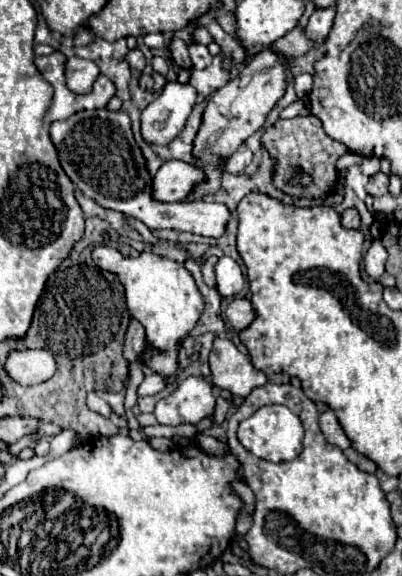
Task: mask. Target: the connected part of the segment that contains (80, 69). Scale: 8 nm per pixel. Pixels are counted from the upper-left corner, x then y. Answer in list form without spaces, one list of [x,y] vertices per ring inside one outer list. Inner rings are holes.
[[[72,56],[66,62],[66,84],[68,84],[68,90],[74,94],[88,94],[98,74],[100,70],[92,60]]]

